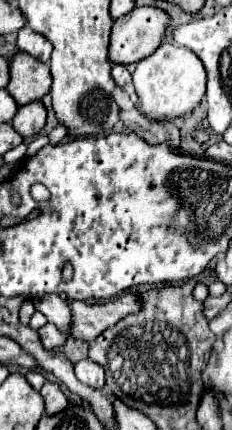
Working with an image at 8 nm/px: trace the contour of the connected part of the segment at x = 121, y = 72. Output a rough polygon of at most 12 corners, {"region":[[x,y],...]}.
{"region":[[124,64],[112,66],[112,78],[136,102],[132,76]]}

